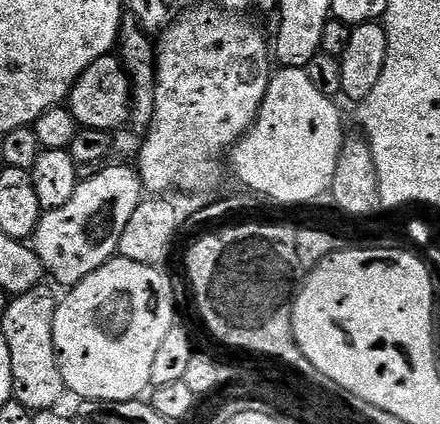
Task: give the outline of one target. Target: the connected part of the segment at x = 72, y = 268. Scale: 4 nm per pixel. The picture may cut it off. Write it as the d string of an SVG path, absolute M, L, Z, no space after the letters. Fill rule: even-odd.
M102 166L98 175L90 179L82 178L77 186L71 201L67 201L62 207L48 210L42 216L42 222L37 227L37 232L31 237L31 246L45 264L46 270L54 275L61 283L76 285L82 283L88 275L95 273L120 252L121 238L124 236L127 225L135 213L143 198L143 186L141 176L131 166L107 167Z

